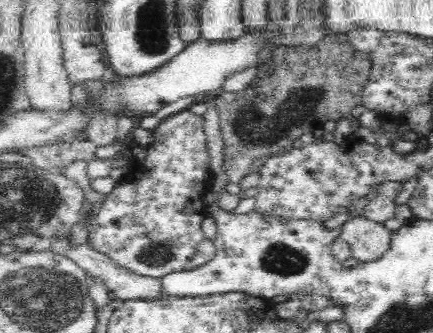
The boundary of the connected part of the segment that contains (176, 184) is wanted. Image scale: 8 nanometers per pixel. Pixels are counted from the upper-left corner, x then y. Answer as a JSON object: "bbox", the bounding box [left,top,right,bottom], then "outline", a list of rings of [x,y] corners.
{"bbox":[87,108,211,278],"outline":[[[186,108],[173,113],[173,115],[162,120],[161,124],[155,129],[155,142],[146,146],[145,160],[141,163],[134,163],[131,171],[124,175],[123,178],[116,183],[113,191],[103,199],[99,212],[89,219],[87,244],[93,248],[93,250],[107,255],[113,262],[115,262],[115,264],[129,269],[135,274],[150,276],[151,278],[161,278],[170,272],[182,271],[185,268],[187,262],[194,256],[198,243],[204,239],[203,231],[201,230],[201,222],[203,222],[203,219],[207,214],[205,211],[206,205],[202,198],[209,192],[208,189],[211,185],[211,171],[208,167],[210,158],[208,154],[206,134],[204,132],[204,127],[202,126],[203,122],[203,117],[200,118],[200,116],[193,115],[193,113]]]}

